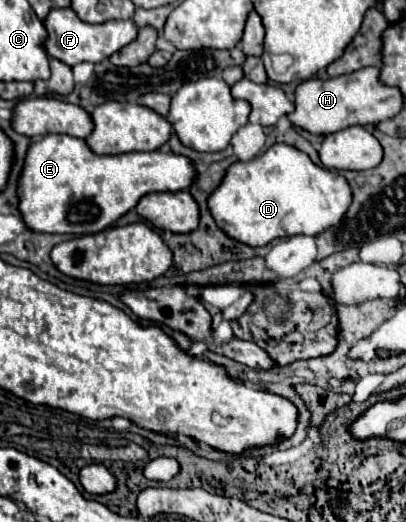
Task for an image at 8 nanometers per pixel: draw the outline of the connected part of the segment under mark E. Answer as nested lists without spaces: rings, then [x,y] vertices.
[[[47,134],[27,148],[25,164],[17,180],[19,212],[25,218],[25,226],[33,232],[45,234],[95,234],[111,226],[125,212],[135,208],[141,196],[149,192],[179,192],[193,182],[193,166],[189,158],[173,154],[169,150],[153,152],[129,152],[117,156],[97,156],[89,150],[85,140],[67,134]]]

